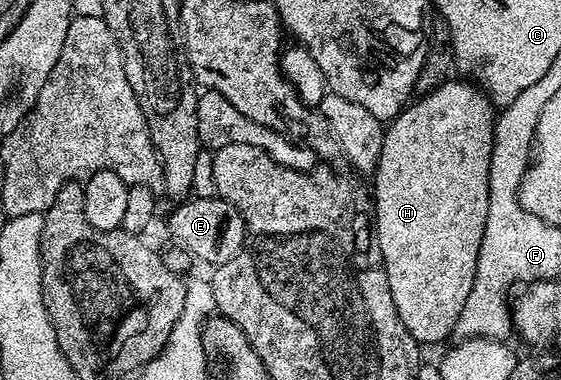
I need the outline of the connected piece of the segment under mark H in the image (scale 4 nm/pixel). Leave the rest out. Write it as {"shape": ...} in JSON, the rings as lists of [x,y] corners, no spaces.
{"shape":[[[467,79],[443,81],[434,91],[423,94],[416,100],[413,100],[400,114],[387,122],[384,131],[382,155],[374,170],[374,178],[376,177],[376,185],[374,184],[374,236],[376,244],[379,245],[384,256],[386,275],[390,279],[390,295],[394,295],[394,307],[398,307],[398,319],[402,319],[406,331],[410,331],[410,335],[414,335],[416,342],[427,347],[427,345],[436,345],[439,341],[446,340],[448,336],[451,338],[455,334],[456,324],[462,315],[462,307],[466,307],[466,298],[470,295],[470,287],[474,287],[478,251],[482,247],[482,235],[486,231],[486,215],[490,207],[490,155],[492,154],[494,106],[488,100],[487,93]]]}

